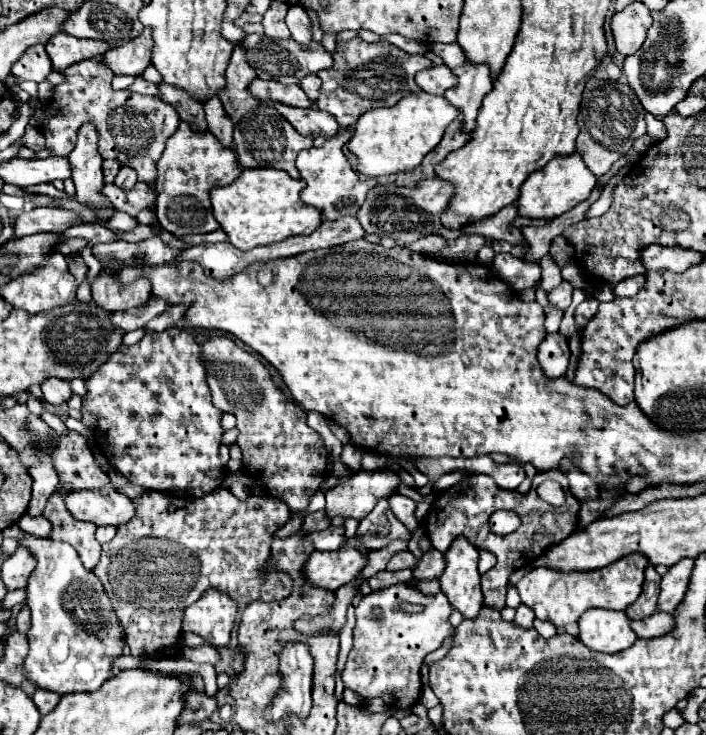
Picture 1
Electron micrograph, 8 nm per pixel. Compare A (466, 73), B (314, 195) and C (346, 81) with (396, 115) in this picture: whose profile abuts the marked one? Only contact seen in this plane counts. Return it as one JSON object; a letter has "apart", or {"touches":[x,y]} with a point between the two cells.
{"A":{"touches":[451,104]},"B":{"touches":[364,177]},"C":{"touches":[384,107]}}

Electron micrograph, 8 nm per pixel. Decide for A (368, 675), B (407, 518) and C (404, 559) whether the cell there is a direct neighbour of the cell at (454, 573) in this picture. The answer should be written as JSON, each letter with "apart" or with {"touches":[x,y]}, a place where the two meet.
{"A":{"touches":[447,599]},"B":"apart","C":"apart"}

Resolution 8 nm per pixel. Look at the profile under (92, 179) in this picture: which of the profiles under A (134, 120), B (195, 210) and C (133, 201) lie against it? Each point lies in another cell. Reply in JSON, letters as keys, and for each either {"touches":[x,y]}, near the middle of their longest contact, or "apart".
{"A":{"touches":[97,139]},"B":"apart","C":{"touches":[107,197]}}

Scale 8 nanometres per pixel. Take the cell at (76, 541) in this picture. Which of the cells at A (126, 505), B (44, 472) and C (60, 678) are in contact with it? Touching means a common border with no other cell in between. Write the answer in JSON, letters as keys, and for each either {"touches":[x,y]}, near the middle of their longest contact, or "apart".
{"A":{"touches":[75,517]},"B":{"touches":[46,503]},"C":{"touches":[74,549]}}

